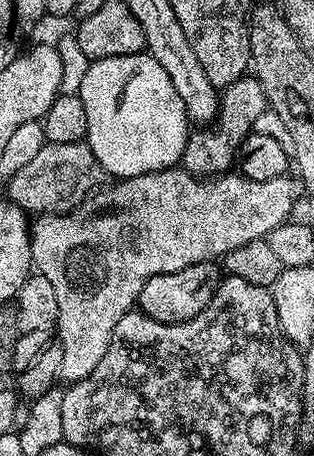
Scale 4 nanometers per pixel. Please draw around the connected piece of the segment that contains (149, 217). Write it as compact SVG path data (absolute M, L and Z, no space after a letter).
M175 166L113 182L113 187L97 190L65 214L41 214L37 218L40 220L37 223L35 220L30 227L32 262L35 270L54 285L58 296L55 334L64 344L60 379L71 385L90 377L90 373L98 369L98 361L102 361L106 349L110 349L118 321L137 306L142 285L146 285L150 277L178 273L178 269L186 269L186 265L219 260L230 253L230 249L246 245L246 241L265 238L278 229L278 225L289 222L291 207L298 198L298 191L292 188L290 180L285 177L254 183L239 173L202 180Z

